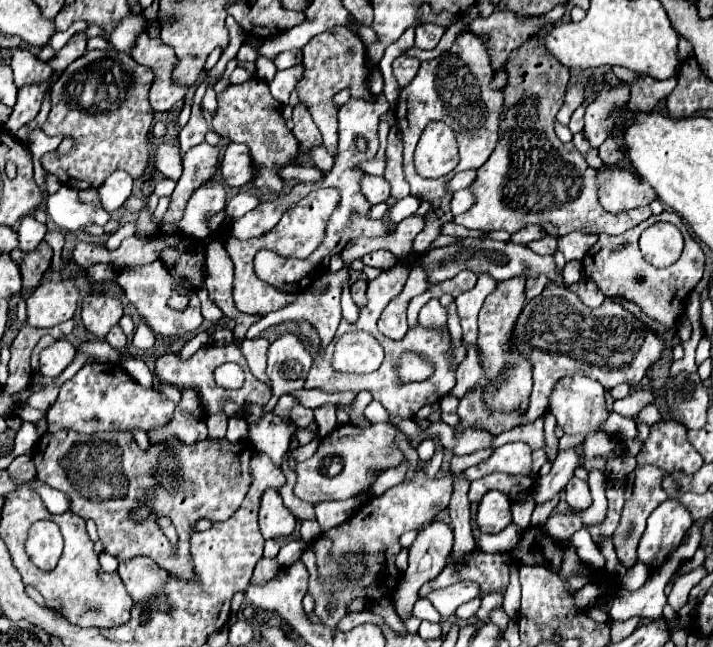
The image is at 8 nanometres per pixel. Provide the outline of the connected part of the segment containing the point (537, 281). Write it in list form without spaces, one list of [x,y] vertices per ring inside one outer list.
[[[538,276],[538,278],[528,278],[526,280],[526,290],[524,290],[524,294],[526,294],[526,300],[530,300],[530,298],[534,298],[534,296],[538,296],[542,290],[544,290],[544,286],[548,284],[548,280],[546,280],[546,276]]]

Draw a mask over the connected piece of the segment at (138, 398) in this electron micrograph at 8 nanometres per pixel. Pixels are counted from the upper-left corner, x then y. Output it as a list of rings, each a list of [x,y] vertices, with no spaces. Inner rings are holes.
[[[94,362],[82,366],[74,378],[60,386],[60,394],[56,402],[46,412],[48,432],[58,430],[78,430],[80,434],[94,432],[152,432],[156,428],[166,426],[172,420],[174,402],[156,390],[142,388],[134,382],[120,364],[114,362]]]

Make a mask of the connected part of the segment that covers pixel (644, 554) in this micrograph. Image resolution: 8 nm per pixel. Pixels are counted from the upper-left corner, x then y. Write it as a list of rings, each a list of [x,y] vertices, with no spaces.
[[[674,500],[662,502],[648,518],[648,526],[638,544],[638,562],[650,570],[658,570],[672,552],[680,546],[688,528],[692,526],[690,512]]]

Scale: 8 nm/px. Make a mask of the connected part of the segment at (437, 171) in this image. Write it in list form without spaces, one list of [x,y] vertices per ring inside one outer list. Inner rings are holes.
[[[428,122],[418,140],[414,164],[418,174],[426,178],[438,178],[454,170],[458,164],[454,130],[450,130],[444,122]]]

